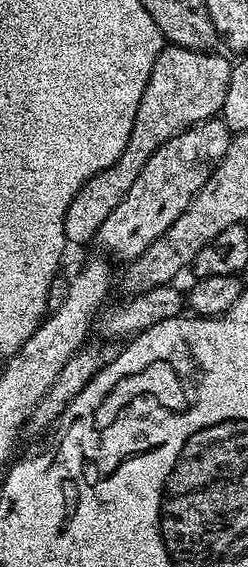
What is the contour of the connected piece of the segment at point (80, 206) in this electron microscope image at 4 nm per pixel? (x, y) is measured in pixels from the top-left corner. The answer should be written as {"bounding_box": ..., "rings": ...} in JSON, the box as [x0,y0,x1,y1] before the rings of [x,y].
{"bounding_box":[64,45,232,244],"rings":[[[173,45],[163,46],[148,77],[148,85],[144,85],[144,97],[140,97],[136,121],[124,153],[120,153],[118,160],[108,165],[108,169],[89,179],[76,193],[72,205],[68,205],[68,213],[64,213],[67,244],[86,243],[89,239],[91,242],[97,236],[108,213],[112,213],[112,209],[124,201],[124,193],[132,189],[132,181],[140,177],[140,169],[148,165],[148,157],[152,157],[160,145],[200,121],[215,118],[221,112],[228,93],[232,63],[225,59],[225,54],[214,54],[213,50],[193,51]]]}

